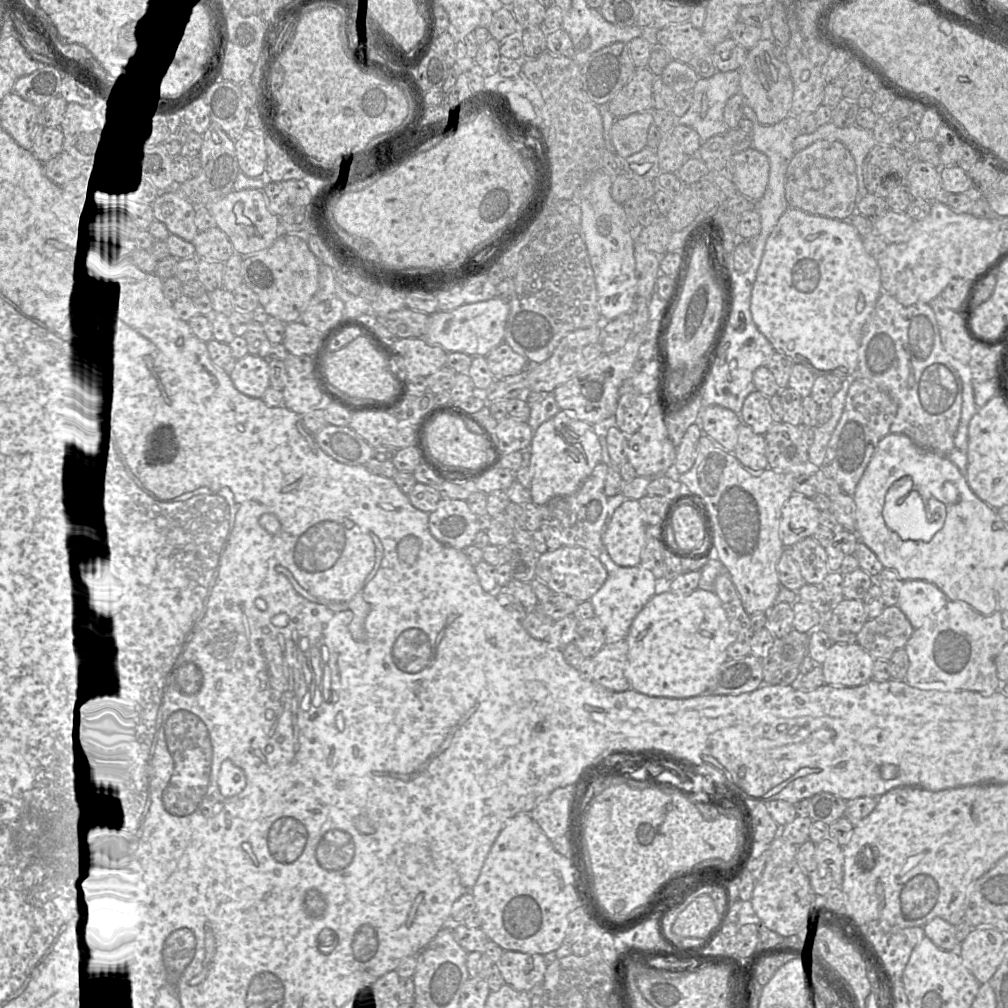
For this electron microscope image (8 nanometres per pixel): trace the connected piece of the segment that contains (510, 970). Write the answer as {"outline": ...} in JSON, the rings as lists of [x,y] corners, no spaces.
{"outline":[[[504,951],[498,963],[505,983],[518,991],[530,991],[543,981],[547,963],[544,955]]]}

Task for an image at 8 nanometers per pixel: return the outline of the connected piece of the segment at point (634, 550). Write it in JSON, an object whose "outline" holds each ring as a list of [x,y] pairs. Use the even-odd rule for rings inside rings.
{"outline":[[[626,499],[608,521],[602,535],[602,545],[617,565],[637,566],[654,530],[645,523],[639,501]]]}

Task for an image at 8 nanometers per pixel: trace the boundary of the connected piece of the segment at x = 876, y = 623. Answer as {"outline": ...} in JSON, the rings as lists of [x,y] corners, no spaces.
{"outline":[[[888,606],[876,618],[868,619],[856,634],[857,644],[875,660],[890,660],[898,649],[905,648],[914,628],[898,606]]]}

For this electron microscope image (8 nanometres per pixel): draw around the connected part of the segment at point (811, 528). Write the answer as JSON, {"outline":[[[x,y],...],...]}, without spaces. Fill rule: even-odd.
{"outline":[[[801,494],[791,495],[782,508],[780,522],[780,537],[785,548],[813,536],[820,527],[820,512],[813,499]]]}

